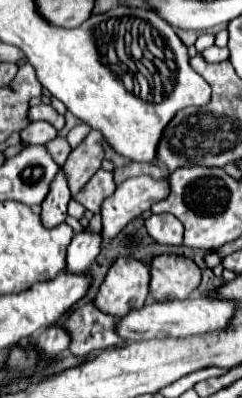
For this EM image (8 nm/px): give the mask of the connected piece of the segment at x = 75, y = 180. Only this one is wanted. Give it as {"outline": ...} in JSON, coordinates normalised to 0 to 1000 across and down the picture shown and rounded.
{"outline":[[[376,327],[368,342],[318,372],[293,377],[293,387],[260,417],[277,432],[285,477],[302,492],[417,422],[426,397],[434,397],[434,347],[417,347],[417,337],[401,327]]]}

